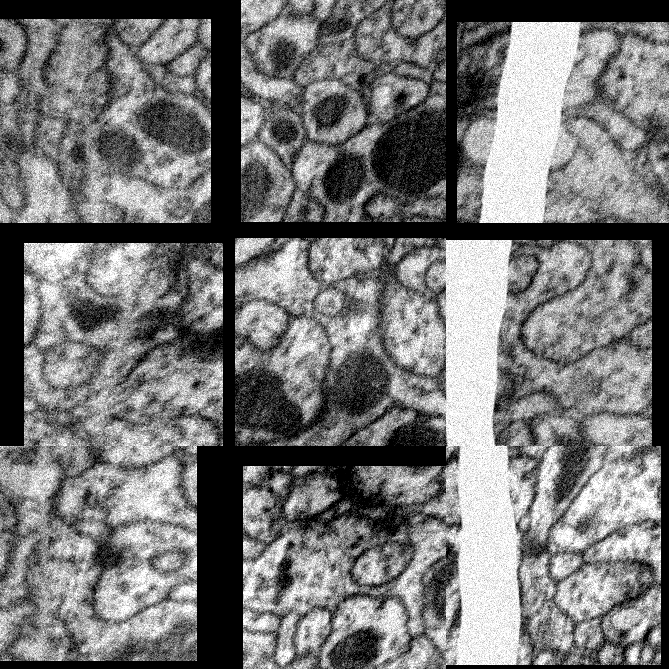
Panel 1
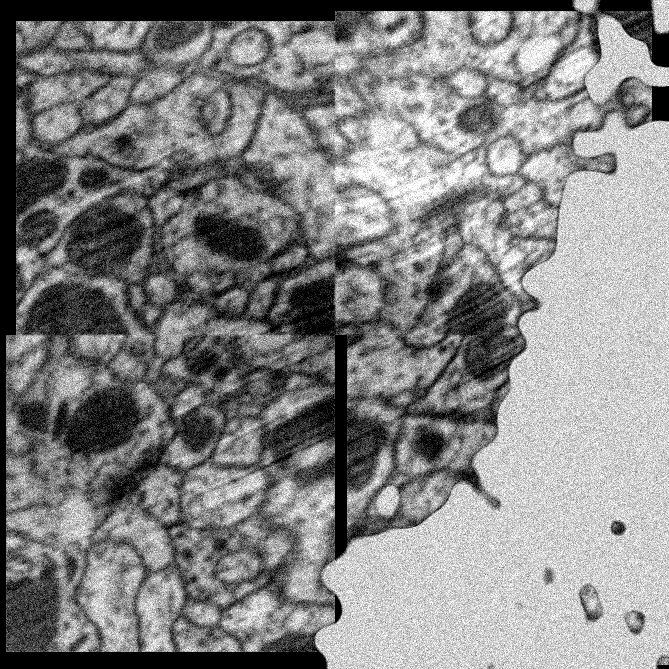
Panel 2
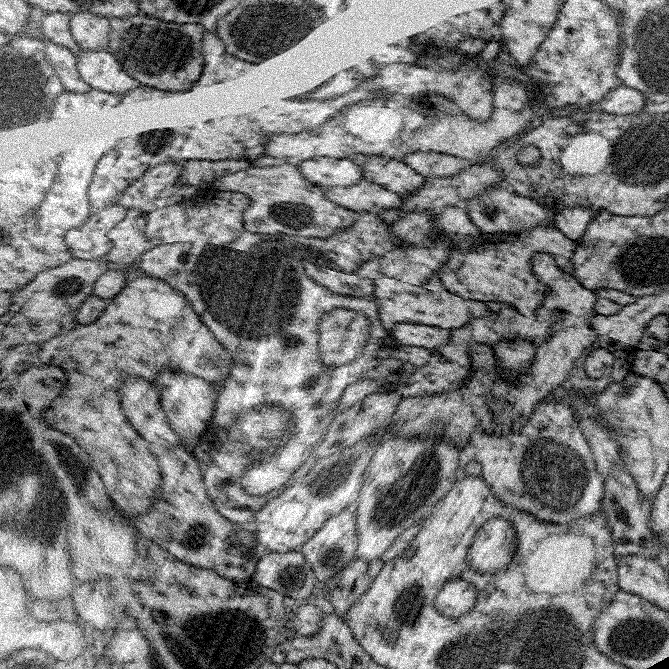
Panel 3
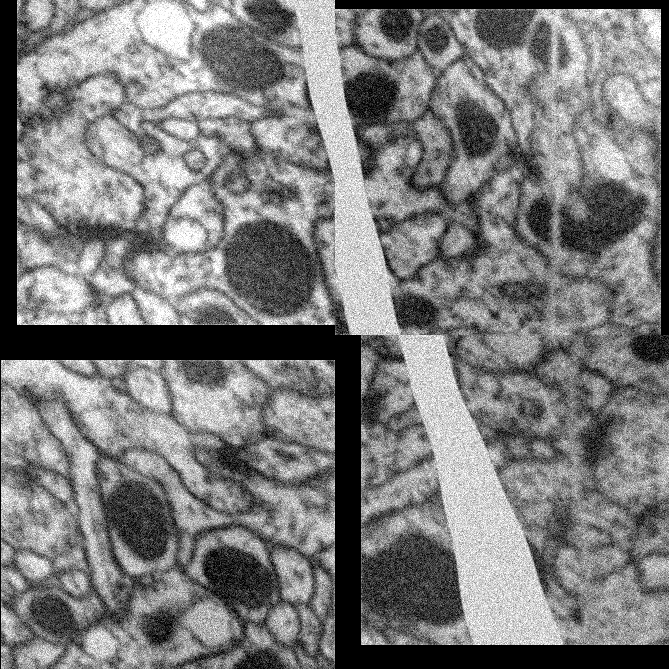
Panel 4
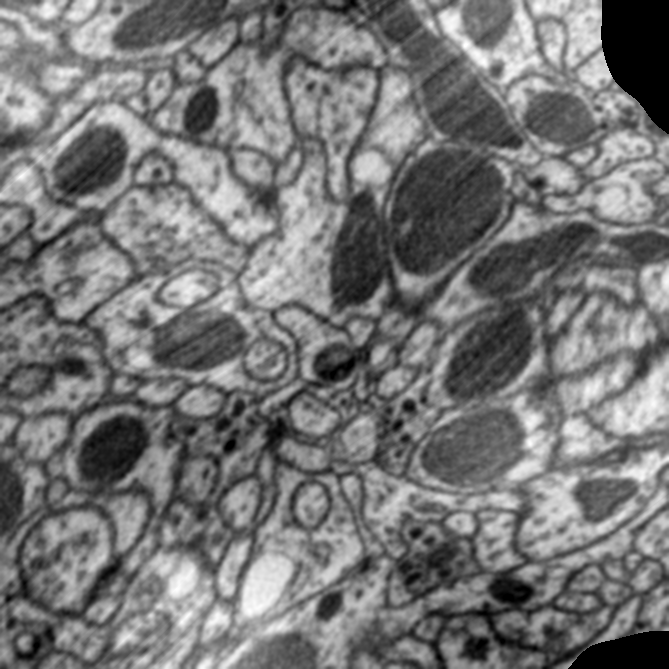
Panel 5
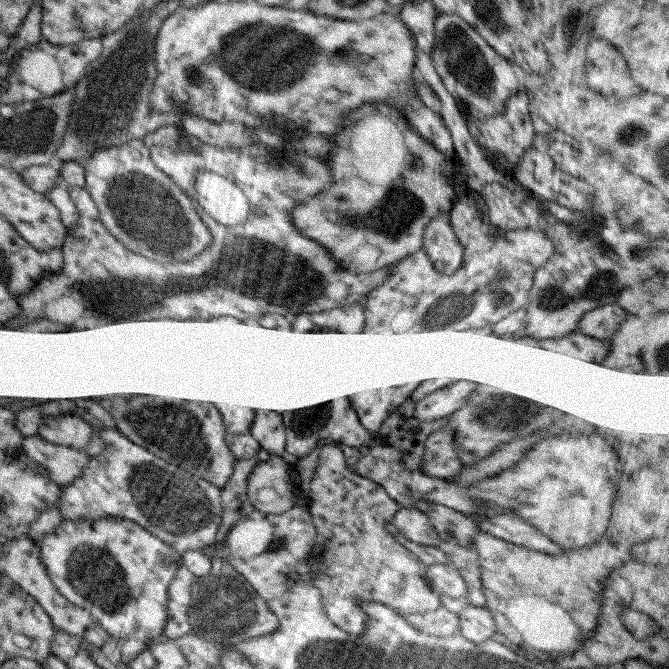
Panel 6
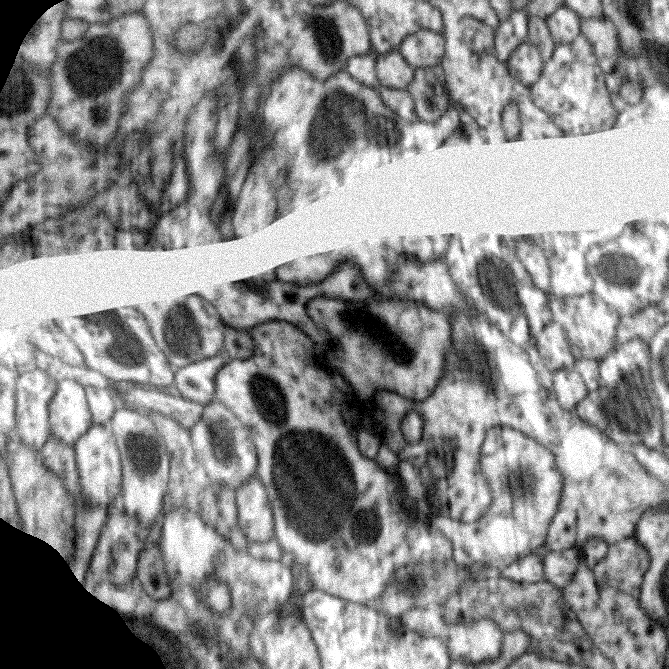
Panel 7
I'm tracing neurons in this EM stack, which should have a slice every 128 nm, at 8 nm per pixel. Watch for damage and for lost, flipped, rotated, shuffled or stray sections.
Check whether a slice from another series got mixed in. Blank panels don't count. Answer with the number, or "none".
none

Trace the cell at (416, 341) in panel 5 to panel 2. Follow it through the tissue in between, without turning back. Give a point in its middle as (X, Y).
(102, 107)

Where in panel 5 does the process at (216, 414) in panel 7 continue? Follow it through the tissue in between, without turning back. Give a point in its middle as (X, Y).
(214, 45)

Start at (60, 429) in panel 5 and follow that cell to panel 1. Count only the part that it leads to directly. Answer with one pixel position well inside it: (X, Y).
(77, 453)

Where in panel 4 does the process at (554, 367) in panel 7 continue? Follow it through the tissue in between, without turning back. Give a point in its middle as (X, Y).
(147, 389)

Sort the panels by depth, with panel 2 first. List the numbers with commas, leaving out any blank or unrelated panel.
2, 3, 4, 1, 7, 6, 5

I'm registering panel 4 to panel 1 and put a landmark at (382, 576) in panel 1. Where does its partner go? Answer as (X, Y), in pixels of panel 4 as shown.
(215, 505)

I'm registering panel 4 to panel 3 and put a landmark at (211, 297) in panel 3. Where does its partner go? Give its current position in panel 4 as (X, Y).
(310, 275)

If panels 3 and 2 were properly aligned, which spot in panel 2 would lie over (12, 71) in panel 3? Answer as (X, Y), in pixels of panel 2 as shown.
(497, 333)

